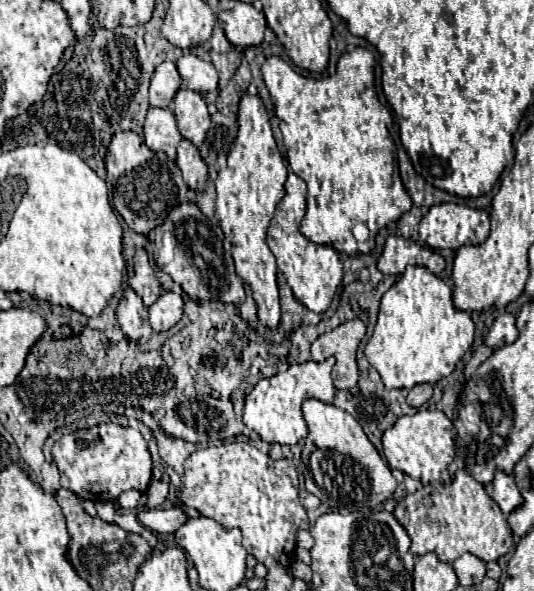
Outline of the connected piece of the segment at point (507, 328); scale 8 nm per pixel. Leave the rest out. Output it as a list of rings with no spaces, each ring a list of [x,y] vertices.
[[[506,312],[506,314],[496,318],[484,344],[488,348],[496,350],[496,348],[502,348],[504,344],[512,344],[512,340],[516,340],[516,336],[518,336],[518,332],[516,332],[516,324],[514,324],[514,316]]]

